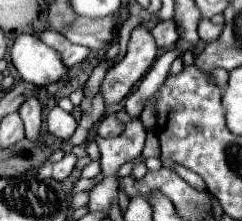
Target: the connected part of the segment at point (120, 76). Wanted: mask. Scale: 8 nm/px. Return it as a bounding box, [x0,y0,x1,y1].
[99,25,157,105]

